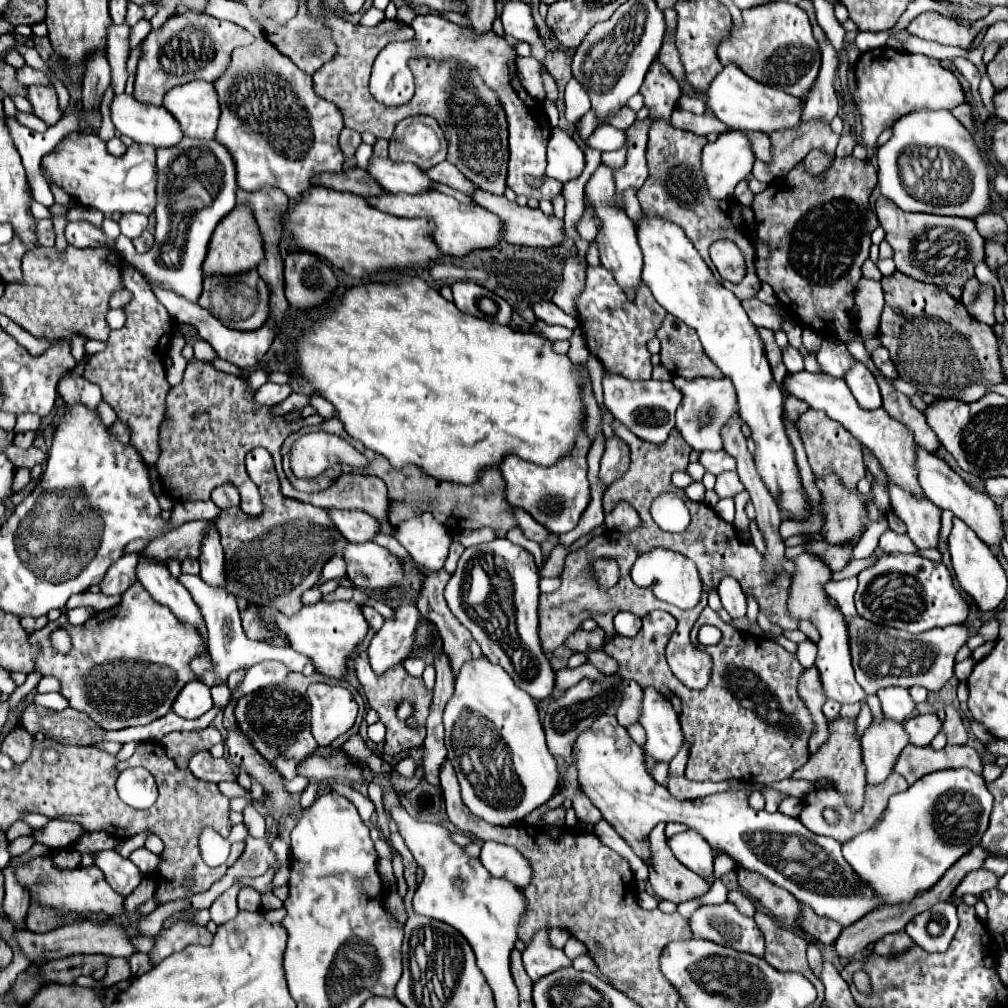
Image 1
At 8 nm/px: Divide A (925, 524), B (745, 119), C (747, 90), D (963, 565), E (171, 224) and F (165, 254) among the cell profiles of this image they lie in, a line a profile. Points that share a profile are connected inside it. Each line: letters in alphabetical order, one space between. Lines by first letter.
A
B C
D
E F

